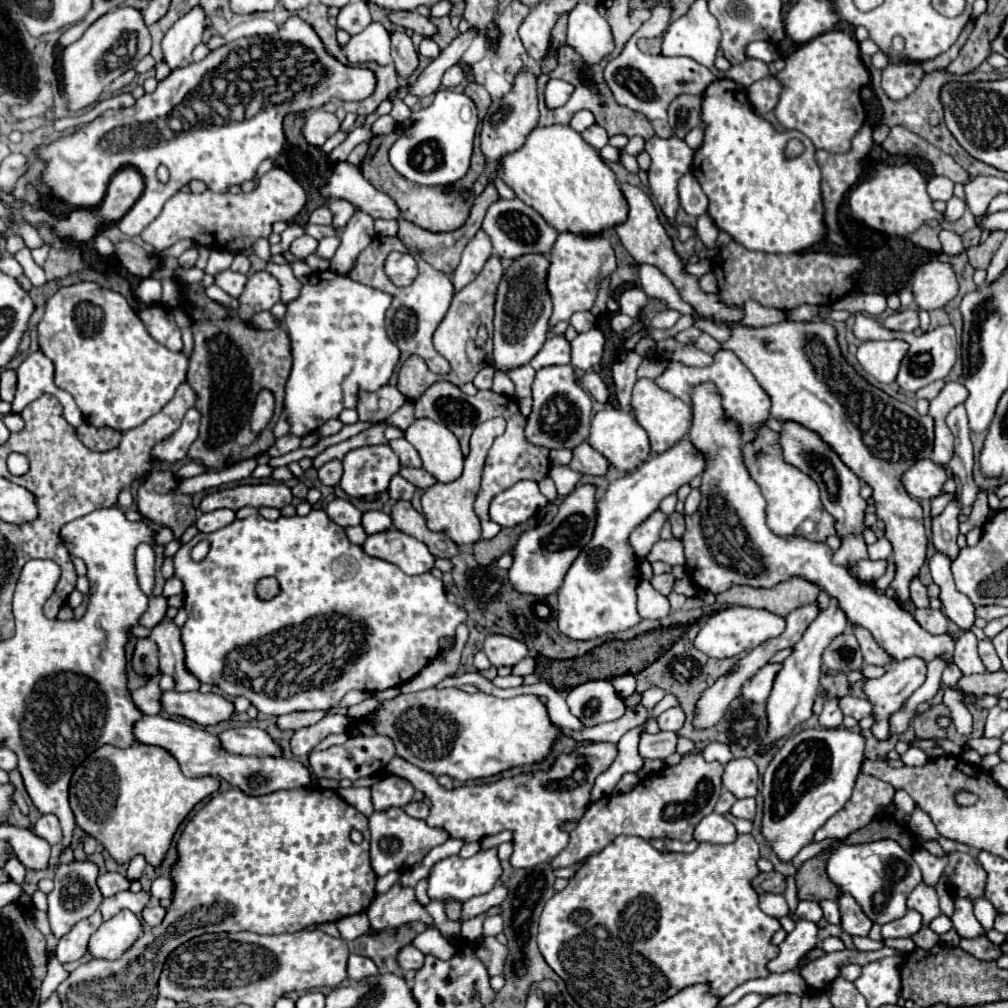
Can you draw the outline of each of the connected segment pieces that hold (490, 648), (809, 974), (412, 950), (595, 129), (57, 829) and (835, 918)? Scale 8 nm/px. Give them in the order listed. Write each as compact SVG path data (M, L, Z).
M489 634L483 642L483 652L487 654L493 666L515 666L519 660L527 656L527 646L515 638L507 638L503 634Z
M887 946L873 950L873 952L859 952L859 950L847 950L845 948L845 950L829 952L829 954L823 954L821 958L811 960L805 968L801 968L801 976L805 978L809 988L821 990L821 988L825 988L825 984L833 982L839 976L839 968L843 964L865 966L873 960L881 960L881 958L895 956L895 954L901 954L901 952L895 948L887 948Z
M409 944L399 950L399 968L401 970L419 970L423 966L423 958L425 958L425 954Z
M593 124L591 128L587 128L583 134L581 134L593 148L597 148L597 150L601 150L607 142L609 142L609 136L607 136L607 132L601 128L601 126L597 126L597 124Z
M43 814L35 824L35 834L45 838L49 844L57 844L61 840L61 826L55 814Z
M821 900L819 902L821 908L823 908L823 918L829 922L829 924L835 924L839 926L841 924L841 910L839 910L839 904L833 902L833 900Z

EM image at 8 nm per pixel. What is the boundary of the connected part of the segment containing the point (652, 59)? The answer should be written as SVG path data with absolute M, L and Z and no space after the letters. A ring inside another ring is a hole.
M657 4L653 6L653 16L631 36L627 42L625 50L607 62L605 66L605 82L611 88L615 100L627 108L633 108L641 114L645 114L655 128L655 134L659 138L669 138L674 134L668 122L669 102L679 96L679 94L703 94L705 88L715 80L715 76L701 64L697 64L691 58L669 58L669 56L649 56L639 52L637 40L639 38L651 38L657 34L663 34L669 26L669 16L671 16L671 6L667 4Z

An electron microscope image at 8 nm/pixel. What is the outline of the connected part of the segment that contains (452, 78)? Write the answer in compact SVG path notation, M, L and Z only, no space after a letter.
M451 66L449 70L447 70L447 74L443 74L443 86L445 88L455 88L455 86L459 86L461 84L461 80L465 78L465 72L459 68L459 66Z

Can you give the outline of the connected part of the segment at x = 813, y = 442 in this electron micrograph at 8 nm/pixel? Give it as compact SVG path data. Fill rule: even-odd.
M783 422L781 426L783 426L783 430L781 430L779 442L783 448L783 458L791 466L809 474L819 484L821 502L823 502L825 510L835 518L837 538L841 540L839 550L835 550L835 562L839 562L839 566L851 570L851 566L855 562L867 558L867 544L863 540L863 532L865 532L863 516L865 516L867 502L859 494L861 480L841 462L841 458L815 432L803 428L797 422Z

